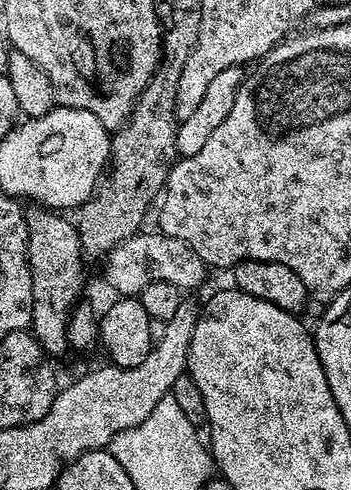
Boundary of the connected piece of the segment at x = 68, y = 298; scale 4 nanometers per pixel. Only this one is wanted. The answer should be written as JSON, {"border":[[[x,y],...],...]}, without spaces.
{"border":[[[33,204],[25,210],[29,229],[29,267],[31,268],[31,288],[33,289],[33,325],[31,333],[37,343],[44,348],[46,355],[61,354],[70,349],[68,342],[68,322],[76,303],[83,298],[81,285],[85,282],[85,266],[81,241],[76,225],[69,222],[64,213],[50,210],[40,204]]]}

